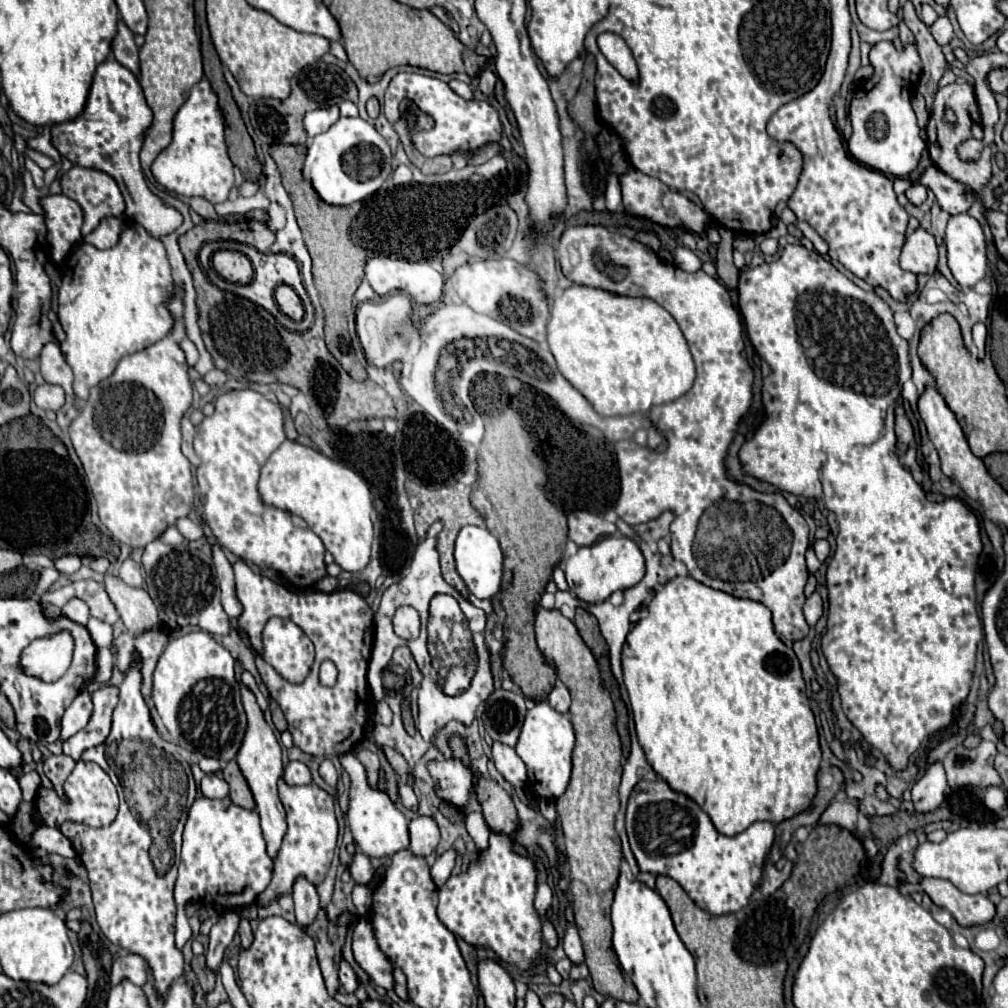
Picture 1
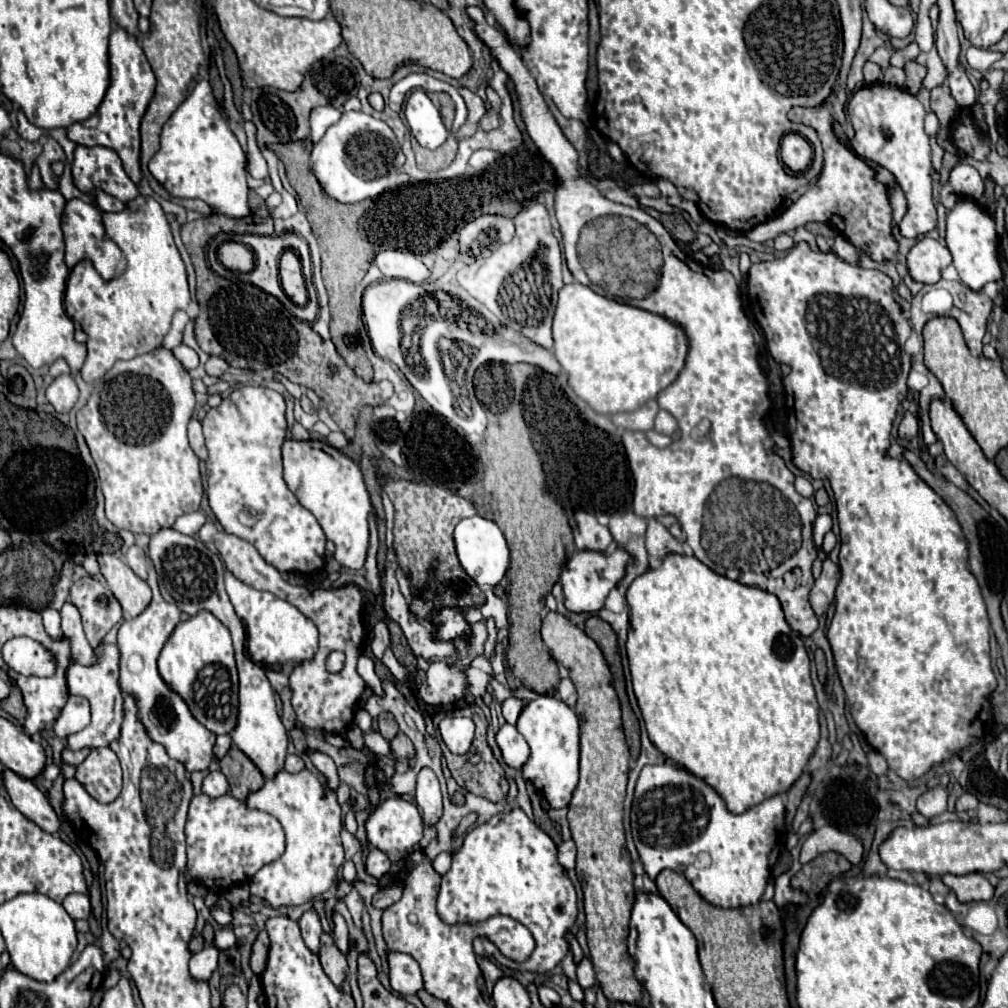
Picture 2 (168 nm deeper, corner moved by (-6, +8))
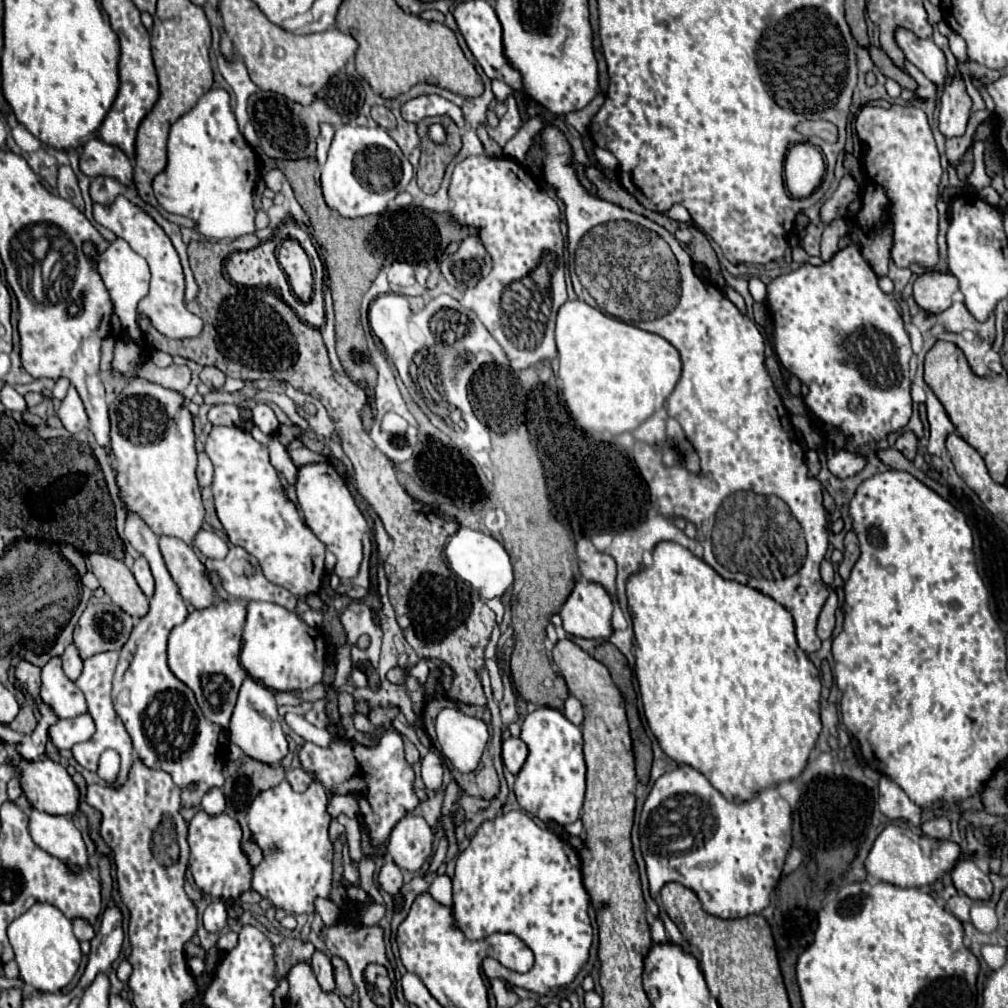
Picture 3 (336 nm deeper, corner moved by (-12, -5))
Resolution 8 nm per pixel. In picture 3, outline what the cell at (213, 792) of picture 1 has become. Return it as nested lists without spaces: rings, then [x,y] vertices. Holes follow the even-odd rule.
[[[211,788],[211,790],[203,796],[203,800],[201,800],[201,808],[203,808],[207,814],[211,814],[211,816],[221,814],[221,812],[225,810],[223,790],[221,790],[221,788]]]

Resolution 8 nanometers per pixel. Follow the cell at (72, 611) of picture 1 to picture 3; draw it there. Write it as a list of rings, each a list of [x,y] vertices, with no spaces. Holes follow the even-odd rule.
[[[73,642],[63,652],[63,670],[71,680],[77,680],[83,670],[83,658],[79,656],[79,650]]]

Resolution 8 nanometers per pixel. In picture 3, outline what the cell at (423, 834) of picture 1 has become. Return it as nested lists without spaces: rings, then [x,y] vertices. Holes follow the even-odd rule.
[[[429,752],[423,760],[421,760],[421,776],[423,782],[427,786],[427,790],[435,792],[441,788],[441,776],[443,776],[443,768],[441,768],[441,758],[435,752]]]

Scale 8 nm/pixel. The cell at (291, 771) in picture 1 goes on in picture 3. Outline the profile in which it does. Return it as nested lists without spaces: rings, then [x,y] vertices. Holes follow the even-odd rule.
[[[293,768],[293,770],[289,770],[289,772],[287,772],[287,780],[291,782],[291,786],[293,786],[295,792],[305,792],[307,786],[311,784],[311,778],[309,778],[309,774],[307,774],[303,768]]]

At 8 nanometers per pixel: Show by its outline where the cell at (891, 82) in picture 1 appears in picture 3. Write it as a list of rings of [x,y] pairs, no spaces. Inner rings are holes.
[[[867,104],[855,118],[855,130],[859,140],[867,146],[865,168],[873,182],[887,190],[891,202],[891,220],[895,226],[895,246],[891,250],[891,258],[901,268],[909,266],[911,262],[933,268],[939,252],[939,222],[935,204],[943,170],[927,114],[913,104],[891,104],[891,108]]]

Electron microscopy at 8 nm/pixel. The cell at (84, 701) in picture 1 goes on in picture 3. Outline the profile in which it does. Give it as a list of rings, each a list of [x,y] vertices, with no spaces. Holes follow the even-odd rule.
[[[79,714],[75,718],[59,720],[51,726],[49,736],[59,750],[71,750],[75,744],[89,740],[95,734],[95,722],[89,714]]]

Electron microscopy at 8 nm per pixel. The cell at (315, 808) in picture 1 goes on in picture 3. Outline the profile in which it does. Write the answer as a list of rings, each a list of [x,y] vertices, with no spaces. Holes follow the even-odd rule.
[[[283,780],[279,786],[265,790],[255,798],[255,802],[249,808],[249,828],[253,832],[253,838],[261,846],[261,850],[269,850],[271,846],[277,846],[279,852],[269,854],[263,860],[263,870],[259,866],[255,868],[253,878],[253,890],[261,894],[261,898],[271,900],[271,904],[279,910],[285,910],[287,914],[313,914],[315,912],[315,898],[329,900],[331,888],[333,888],[333,842],[329,838],[329,824],[331,816],[327,812],[327,796],[325,788],[317,782],[313,782],[305,792],[295,792],[287,780]]]

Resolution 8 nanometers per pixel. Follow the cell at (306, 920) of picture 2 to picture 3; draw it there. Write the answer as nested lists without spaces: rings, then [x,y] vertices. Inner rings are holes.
[[[315,950],[313,958],[311,958],[311,966],[313,966],[313,972],[315,972],[319,984],[323,986],[323,990],[333,990],[333,986],[335,986],[333,966],[331,966],[331,960],[321,950]]]

